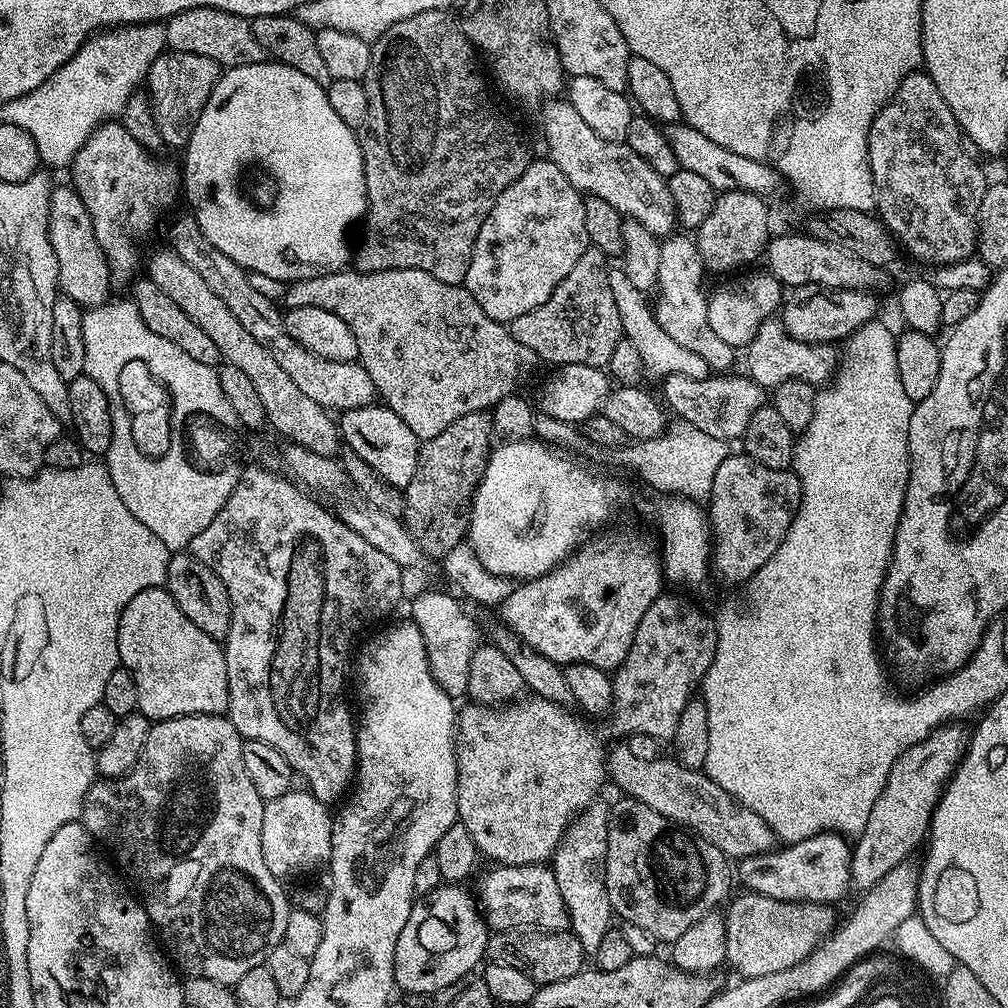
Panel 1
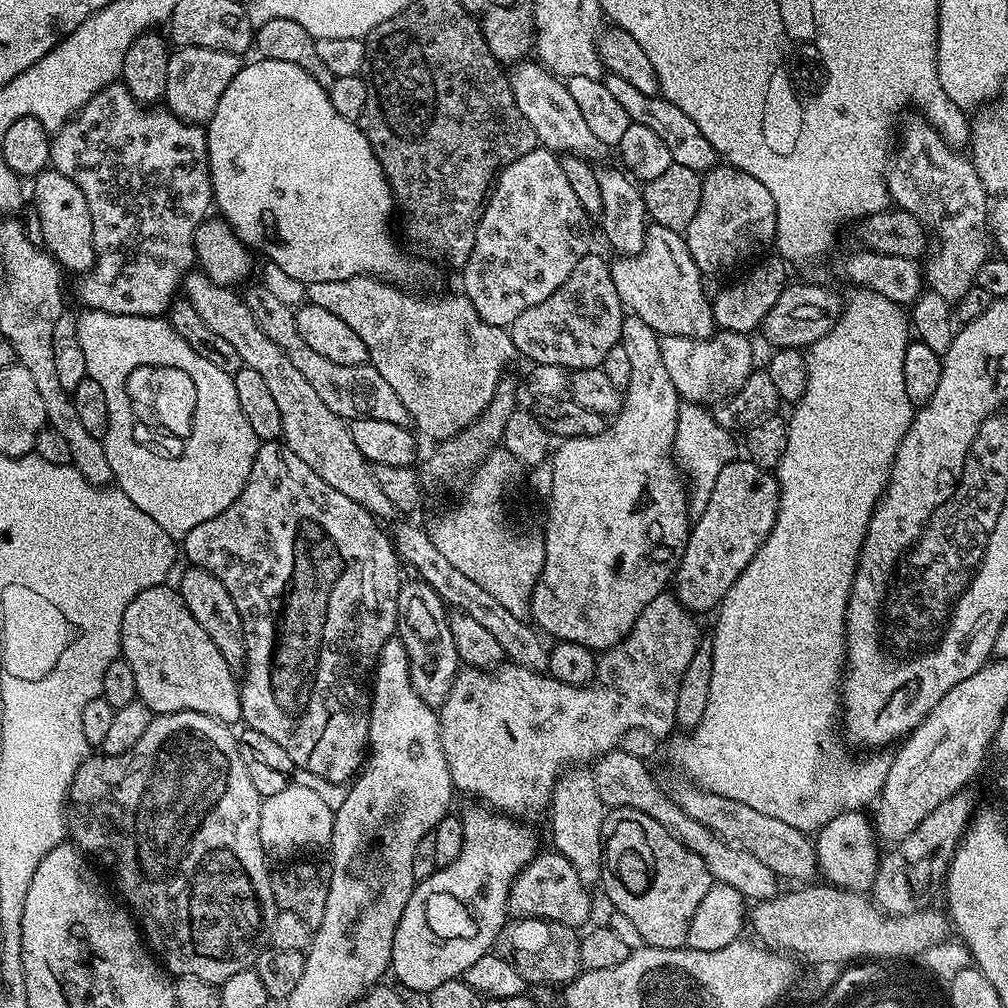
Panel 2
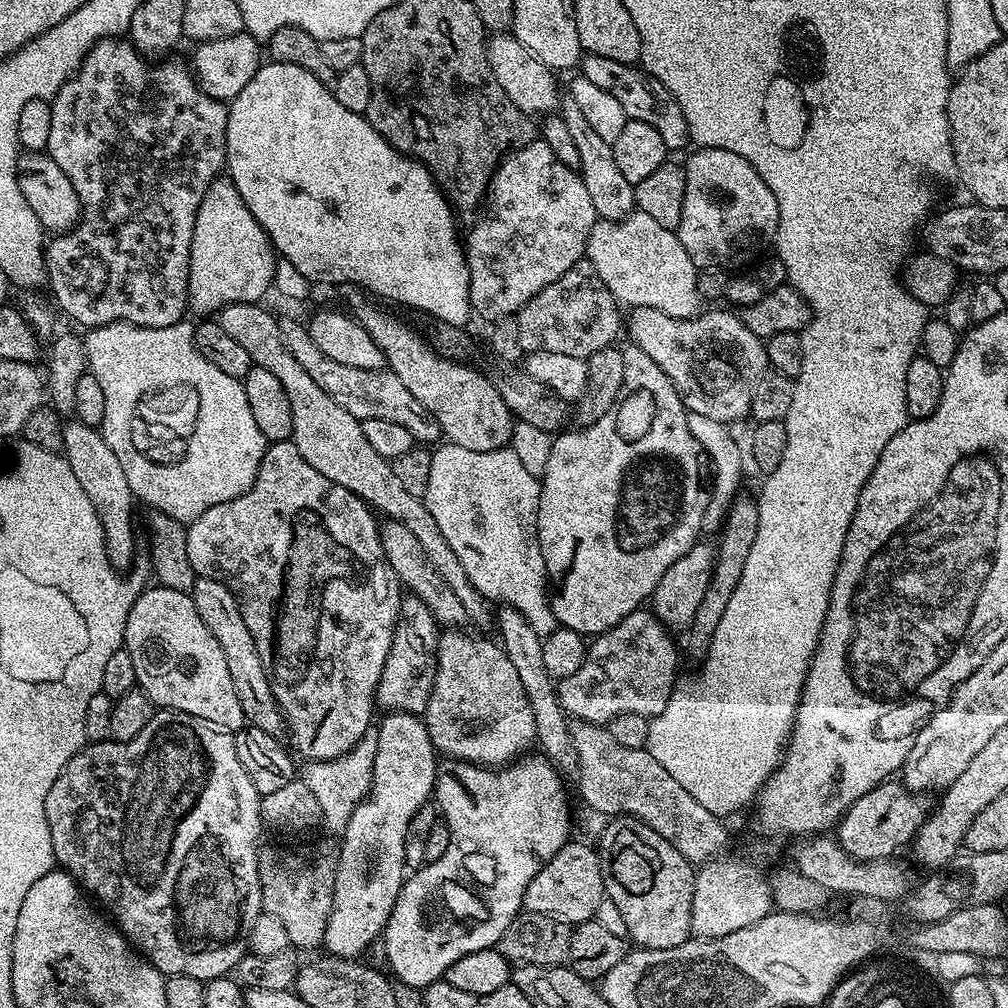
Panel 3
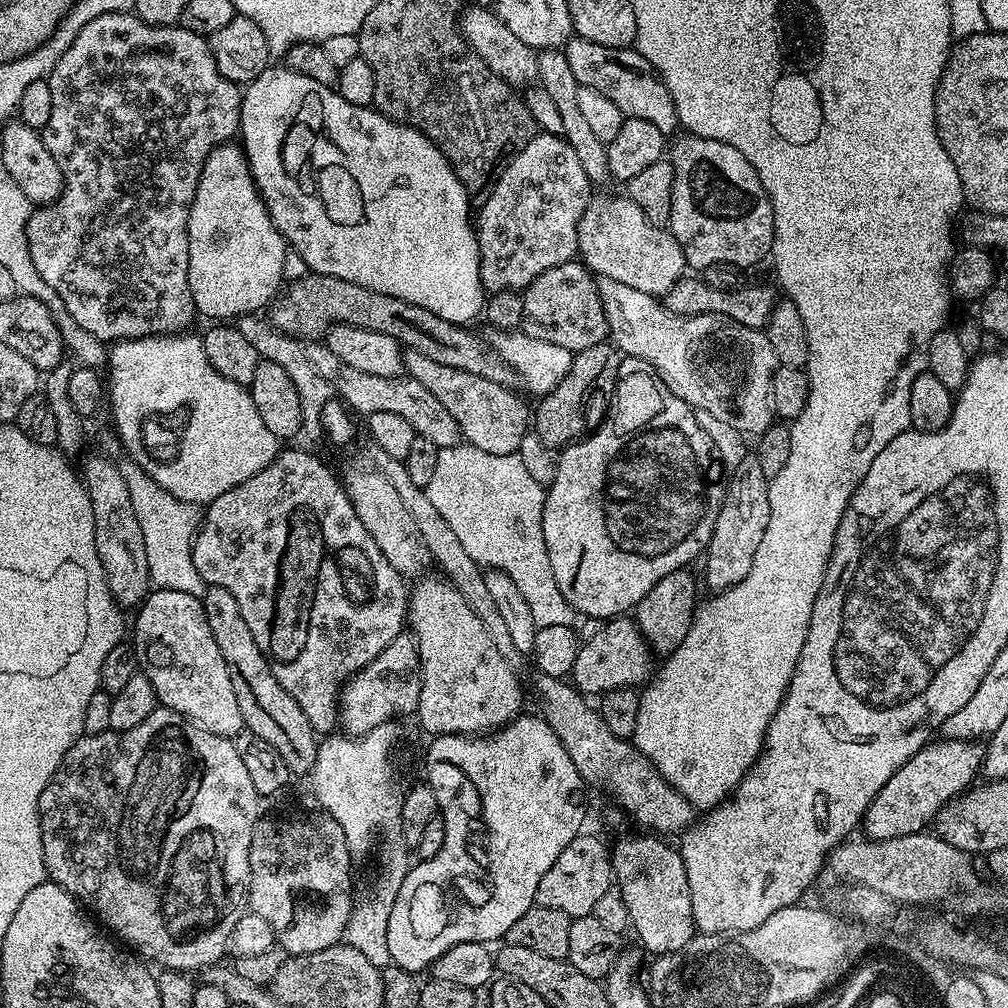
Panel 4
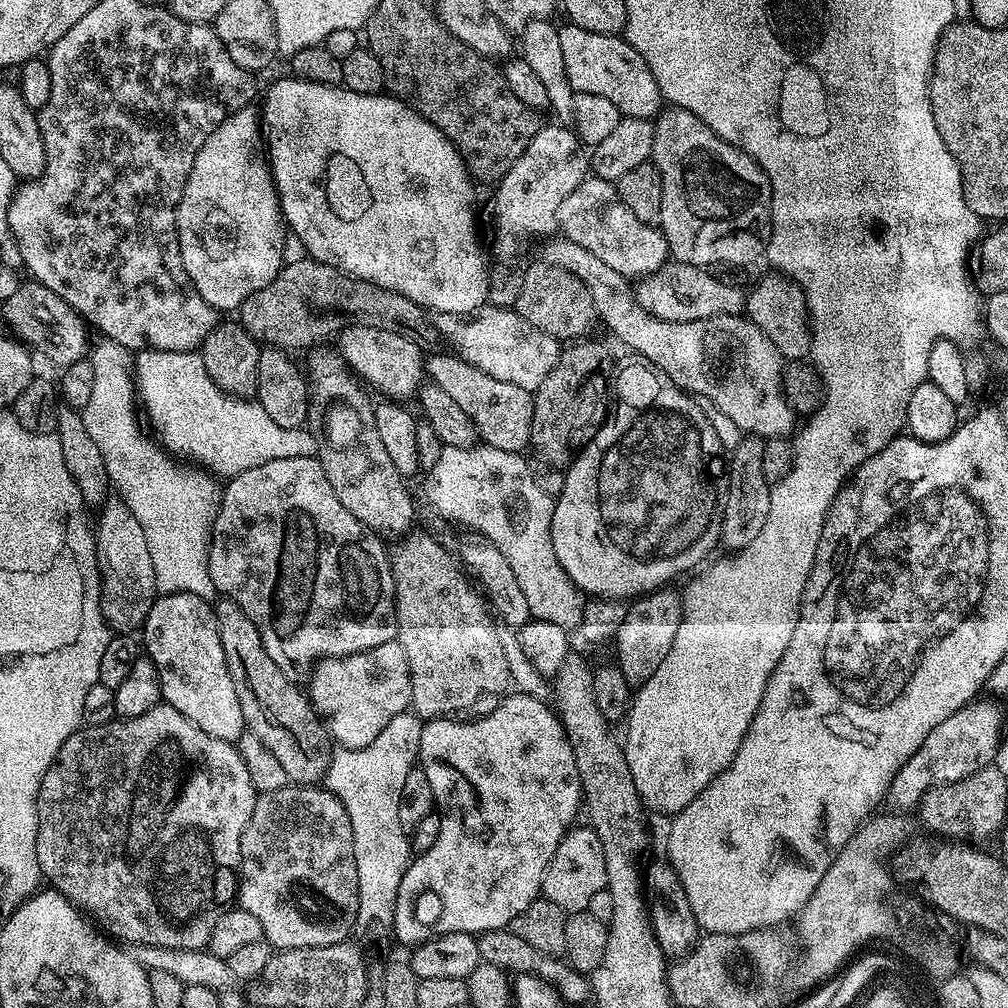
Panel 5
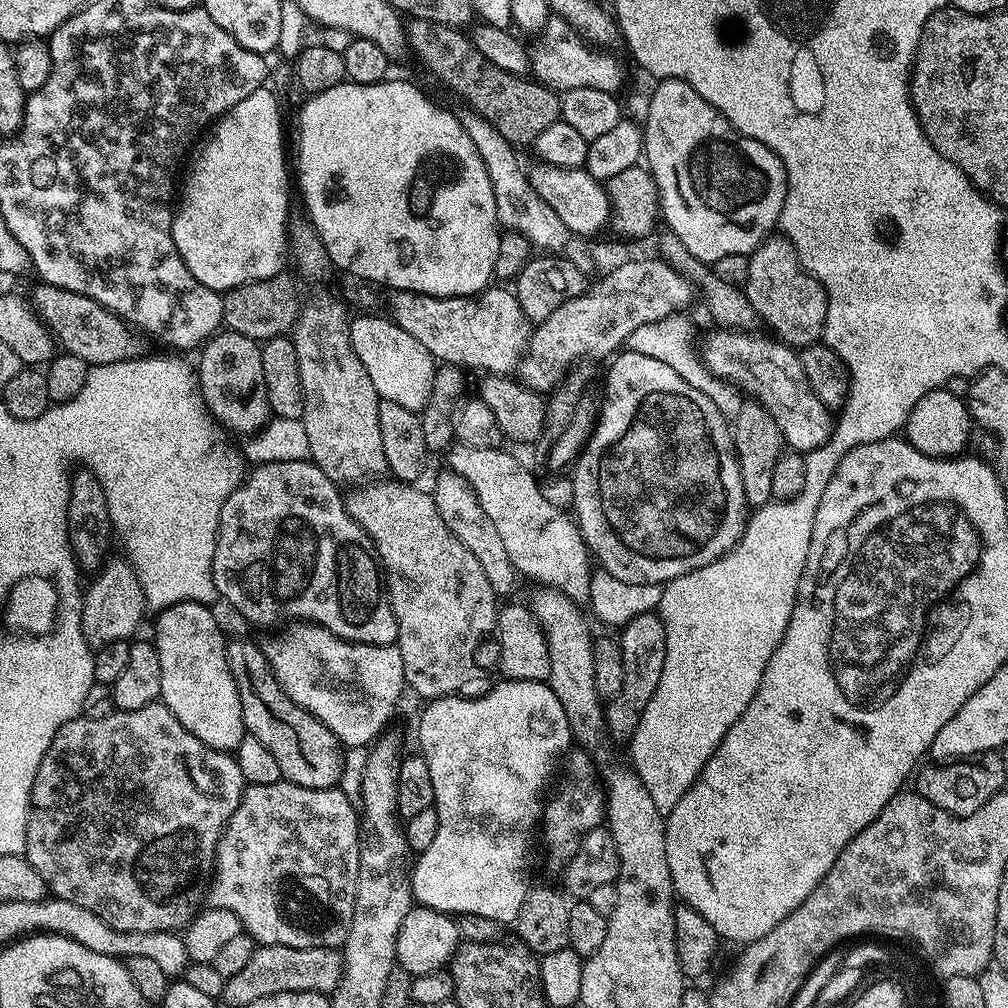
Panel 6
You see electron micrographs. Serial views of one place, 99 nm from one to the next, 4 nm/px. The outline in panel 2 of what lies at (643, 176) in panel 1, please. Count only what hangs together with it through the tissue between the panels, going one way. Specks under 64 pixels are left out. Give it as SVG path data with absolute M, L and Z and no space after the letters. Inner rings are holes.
M525 58L511 65L510 79L514 102L518 102L522 118L526 118L530 126L534 126L537 141L549 152L592 158L596 151L601 151L598 138L590 134L590 126L586 126L578 105L574 103L574 98L570 98L567 83L561 77L549 72L535 59Z

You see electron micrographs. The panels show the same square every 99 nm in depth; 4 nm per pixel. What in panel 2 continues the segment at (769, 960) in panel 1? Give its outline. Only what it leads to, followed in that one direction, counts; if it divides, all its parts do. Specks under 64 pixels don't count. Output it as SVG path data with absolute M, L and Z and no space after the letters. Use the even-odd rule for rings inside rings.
M812 882L797 888L800 888L797 892L781 891L774 898L759 901L750 912L750 928L756 931L755 939L781 954L844 966L865 958L880 958L876 956L919 957L935 944L945 943L950 936L950 921L943 911L890 916L881 912L867 895L848 892L827 882Z

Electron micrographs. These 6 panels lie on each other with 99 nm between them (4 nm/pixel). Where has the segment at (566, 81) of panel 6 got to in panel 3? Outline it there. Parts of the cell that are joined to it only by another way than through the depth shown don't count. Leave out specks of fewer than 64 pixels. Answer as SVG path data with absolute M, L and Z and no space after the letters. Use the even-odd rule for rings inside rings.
M585 55L578 68L582 75L590 78L590 82L594 82L594 86L599 86L602 90L609 92L622 106L622 110L626 110L630 120L646 122L646 126L654 126L654 130L658 130L662 142L666 142L668 149L689 147L686 118L678 102L672 97L670 90L666 90L662 82L648 75L643 67L633 66L626 62L614 62L614 58Z

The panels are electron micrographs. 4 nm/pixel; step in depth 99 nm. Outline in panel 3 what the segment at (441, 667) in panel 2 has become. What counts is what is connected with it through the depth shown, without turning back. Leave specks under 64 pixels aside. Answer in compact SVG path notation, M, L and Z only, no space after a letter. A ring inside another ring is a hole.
M408 594L400 602L400 620L394 630L390 654L376 687L375 703L384 710L422 714L430 702L436 677L436 642L438 625L422 598Z

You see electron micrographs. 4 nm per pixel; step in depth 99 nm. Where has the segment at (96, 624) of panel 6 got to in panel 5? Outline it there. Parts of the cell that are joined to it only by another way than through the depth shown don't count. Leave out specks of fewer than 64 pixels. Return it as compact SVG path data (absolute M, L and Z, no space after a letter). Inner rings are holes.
M122 502L103 505L100 514L100 529L97 527L94 532L96 567L100 569L101 578L100 613L113 633L136 634L143 629L150 606L158 595L150 546L146 546L146 534L142 534L138 518L134 518Z

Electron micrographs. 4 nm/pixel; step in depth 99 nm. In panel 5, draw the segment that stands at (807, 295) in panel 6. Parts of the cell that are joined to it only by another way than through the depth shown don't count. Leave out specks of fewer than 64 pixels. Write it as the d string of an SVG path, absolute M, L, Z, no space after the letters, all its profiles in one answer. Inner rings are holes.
M783 274L764 276L756 284L753 292L746 296L746 316L753 324L774 342L780 355L788 362L800 362L812 351L812 325L808 302L804 291L794 281Z

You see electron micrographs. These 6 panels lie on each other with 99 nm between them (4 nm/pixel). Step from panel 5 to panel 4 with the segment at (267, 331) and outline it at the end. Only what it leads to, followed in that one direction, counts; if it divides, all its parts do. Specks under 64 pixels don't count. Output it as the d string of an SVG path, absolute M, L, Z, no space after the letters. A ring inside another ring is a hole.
M304 274L301 280L294 281L287 288L288 285L271 305L270 319L279 332L285 332L288 336L320 338L336 324L349 324L374 330L378 334L390 334L390 338L399 340L405 349L426 354L426 358L434 358L434 362L442 366L454 366L454 370L478 374L478 378L498 382L498 386L509 390L521 387L520 375L494 351L485 337L483 340L475 336L471 327L446 322L446 318L438 318L438 314L430 314L430 310L414 306L414 302L406 302L390 294L378 294L366 286L346 282L342 278L315 274Z

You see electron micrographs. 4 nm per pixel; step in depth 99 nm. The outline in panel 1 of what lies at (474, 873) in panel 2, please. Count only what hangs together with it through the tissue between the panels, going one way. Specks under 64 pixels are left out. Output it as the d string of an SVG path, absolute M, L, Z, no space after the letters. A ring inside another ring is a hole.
M441 886L433 890L433 892L428 896L419 897L419 899L417 899L412 905L412 909L410 910L410 918L406 918L406 926L402 926L402 934L398 934L398 946L394 950L394 978L396 979L395 987L399 989L399 991L401 988L401 993L404 994L410 992L413 992L414 994L435 994L443 990L446 986L450 986L454 982L463 980L465 976L469 975L469 973L475 969L472 967L474 967L476 963L479 965L481 961L485 959L488 950L489 935L490 929L484 922L481 909L478 907L473 893L471 896L471 894L464 889L464 886Z

